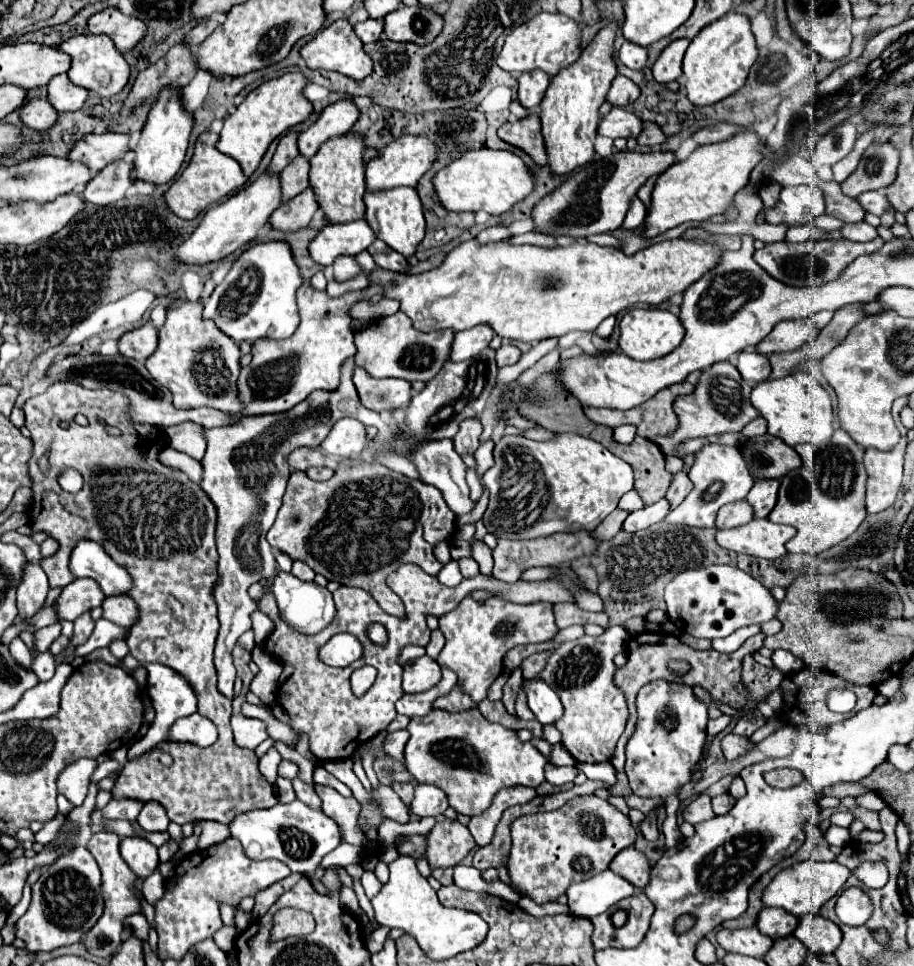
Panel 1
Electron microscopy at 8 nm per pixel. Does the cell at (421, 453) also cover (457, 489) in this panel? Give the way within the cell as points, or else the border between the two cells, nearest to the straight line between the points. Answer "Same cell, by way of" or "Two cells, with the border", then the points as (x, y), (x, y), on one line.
Same cell, by way of (427, 453), (438, 479)

